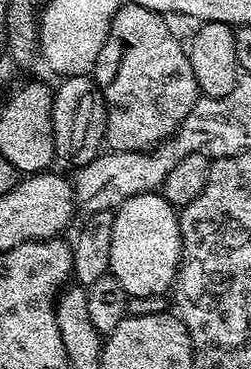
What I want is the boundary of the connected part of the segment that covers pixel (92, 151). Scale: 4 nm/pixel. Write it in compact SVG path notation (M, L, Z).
M92 76L66 77L53 95L53 151L58 158L80 167L94 161L105 139L105 97Z

